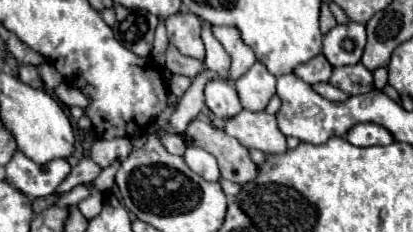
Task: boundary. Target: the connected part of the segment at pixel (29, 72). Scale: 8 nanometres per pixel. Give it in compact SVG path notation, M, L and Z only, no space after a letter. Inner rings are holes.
M20 66L20 70L18 70L18 78L20 78L24 84L32 86L32 88L40 88L40 90L44 88L42 78L38 76L38 72L36 72L34 66Z

